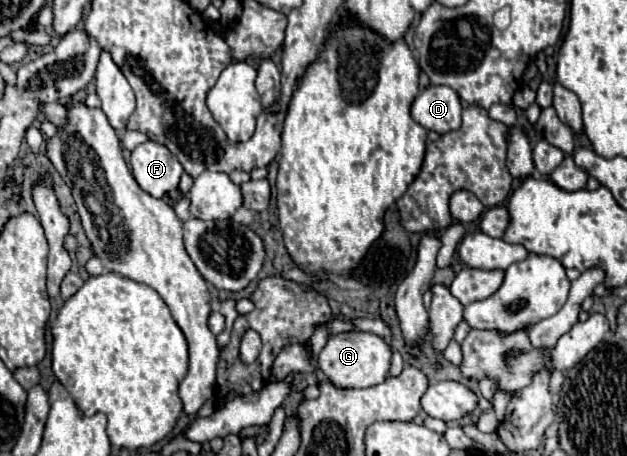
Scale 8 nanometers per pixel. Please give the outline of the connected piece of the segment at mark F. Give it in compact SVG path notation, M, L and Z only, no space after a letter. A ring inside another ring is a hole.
M153 140L139 144L131 152L131 170L137 184L155 198L163 198L175 190L183 174L179 160L163 144Z

